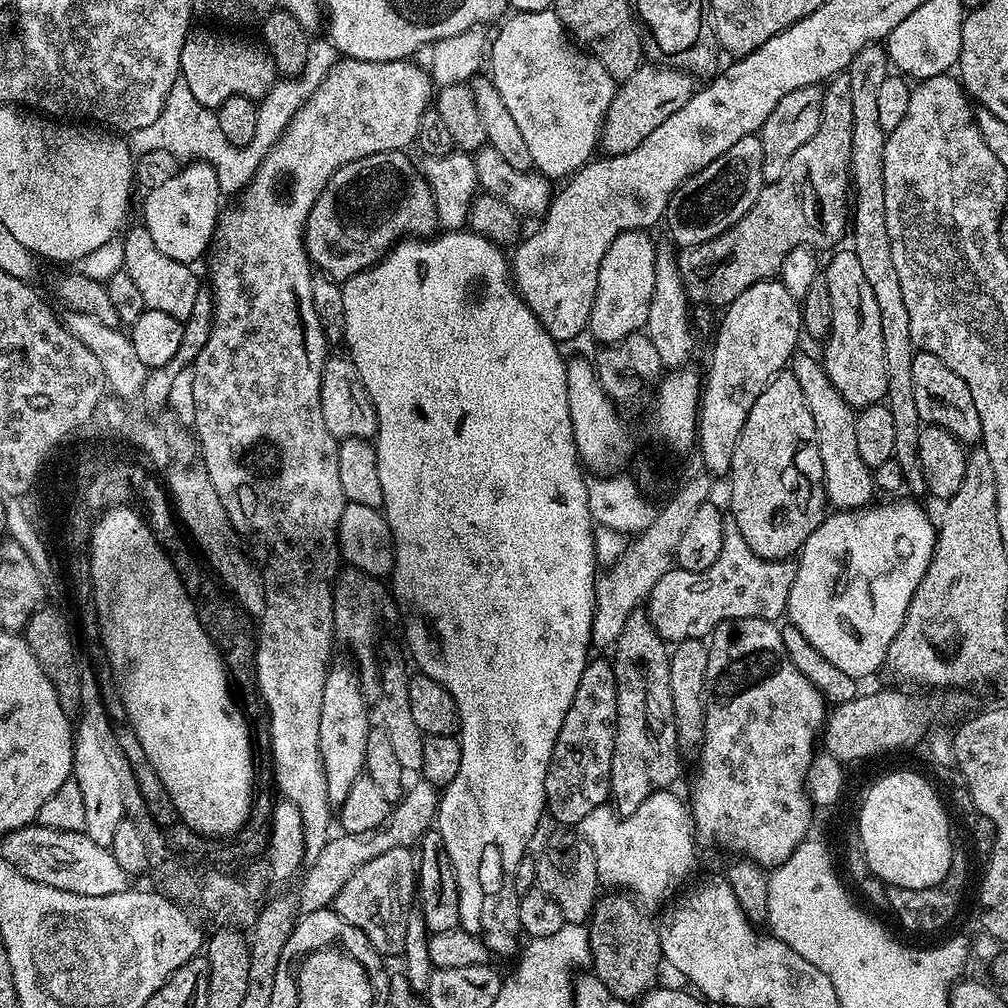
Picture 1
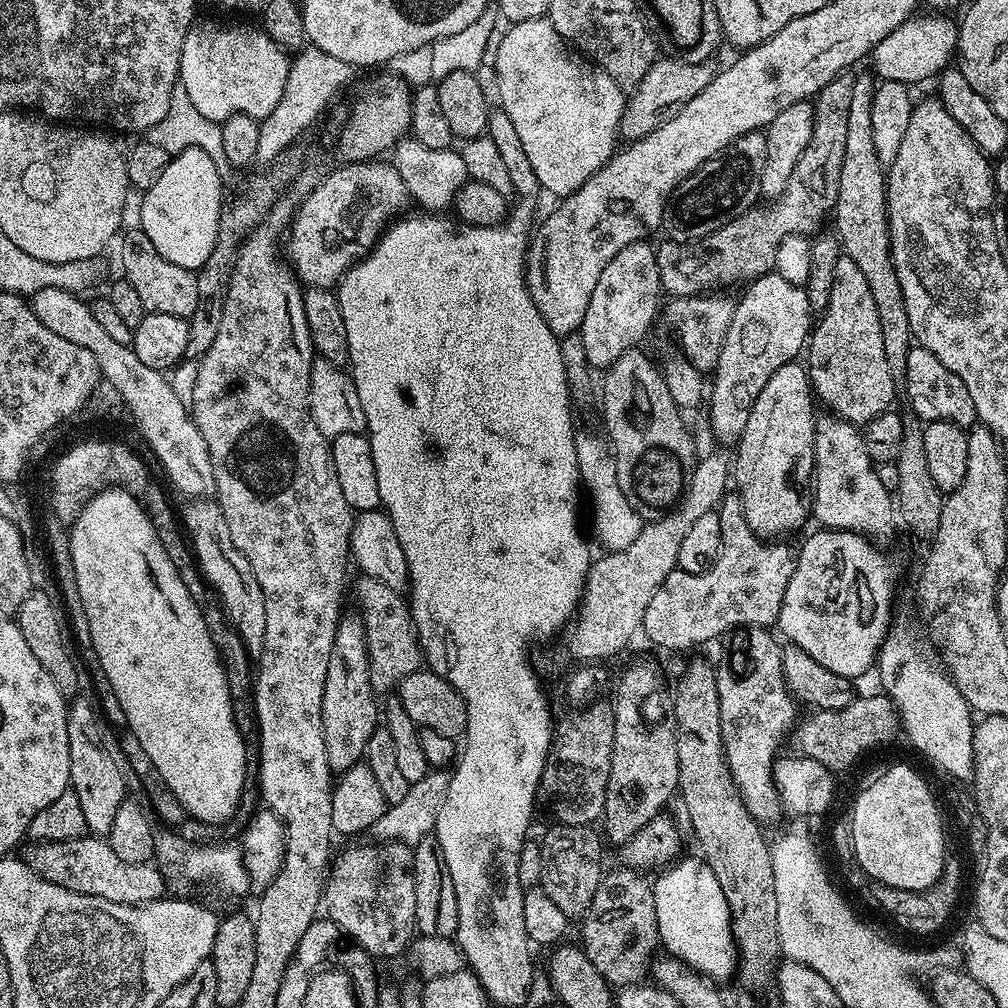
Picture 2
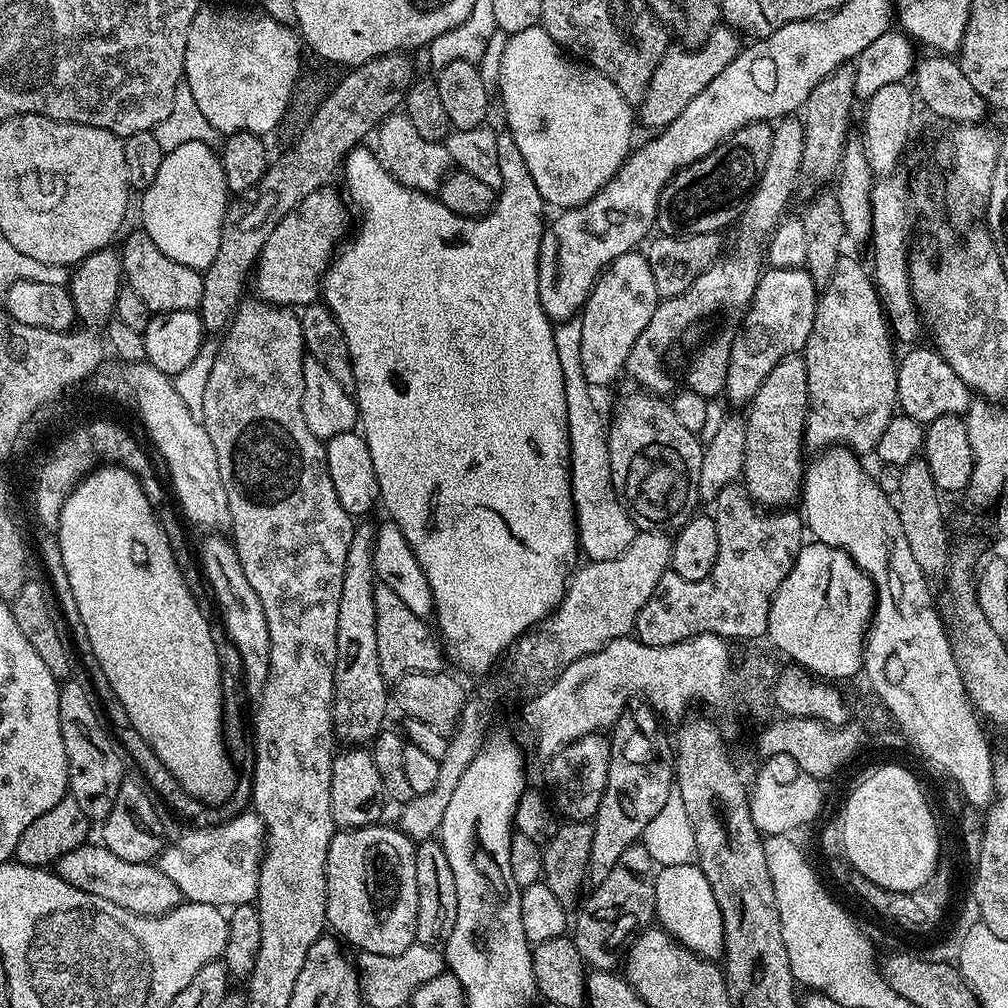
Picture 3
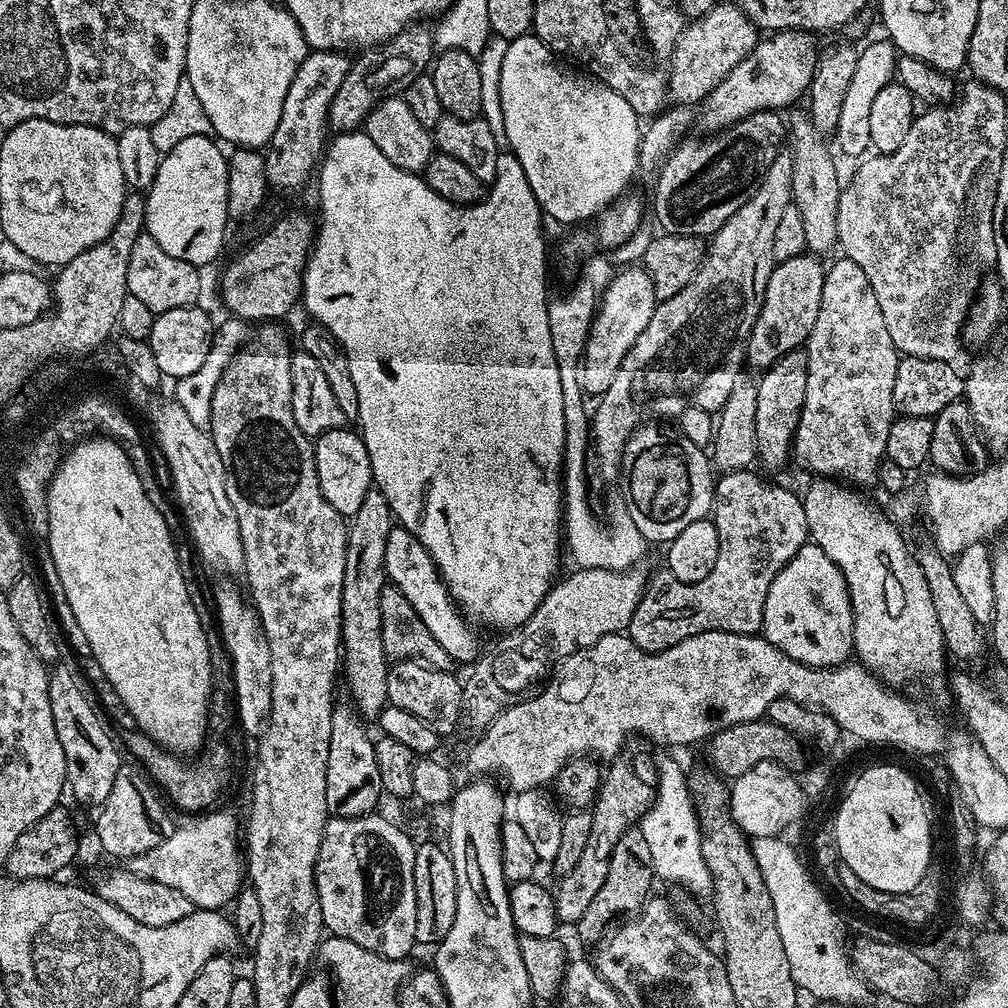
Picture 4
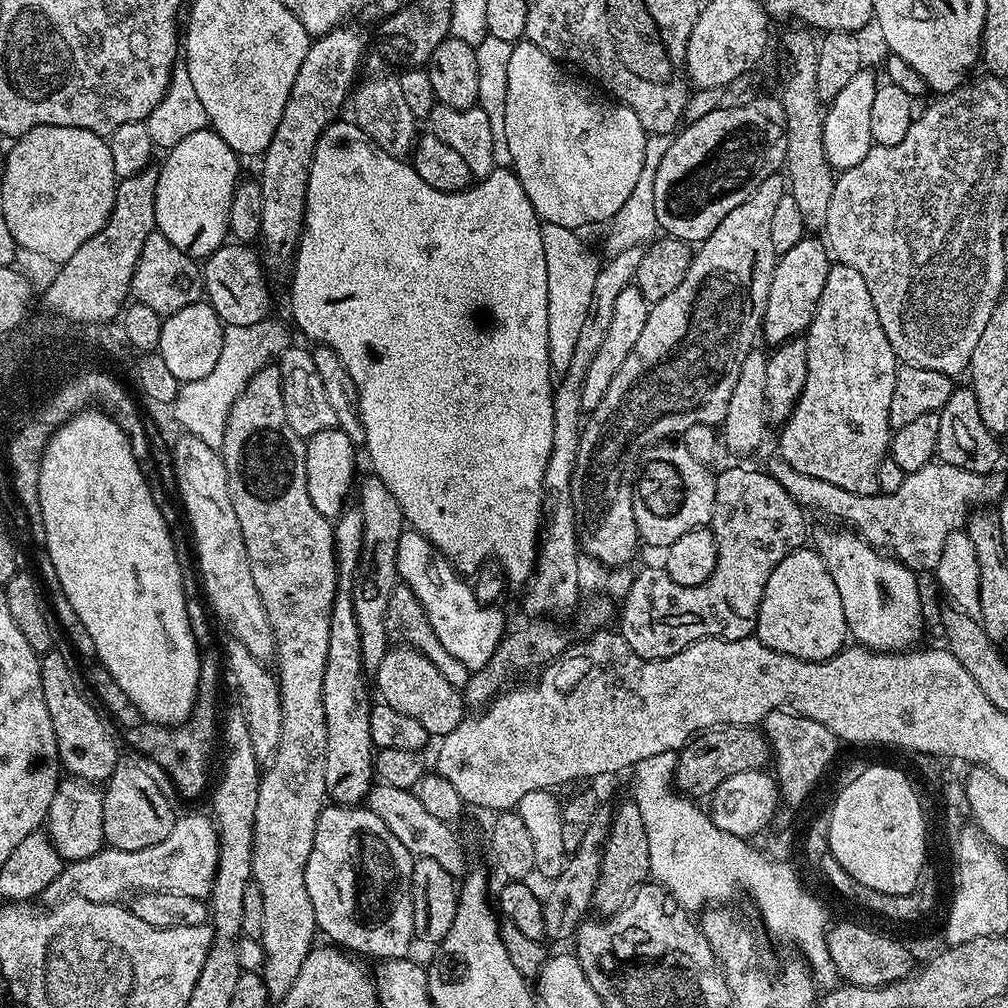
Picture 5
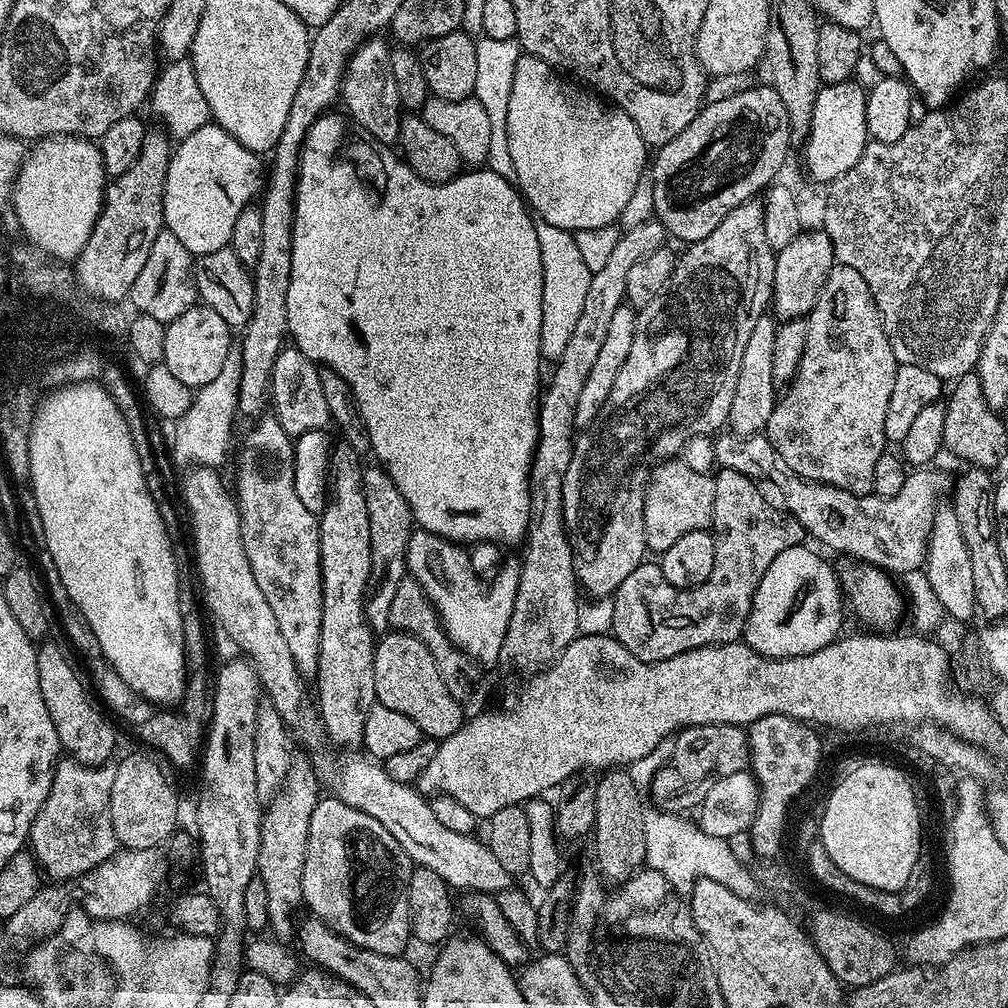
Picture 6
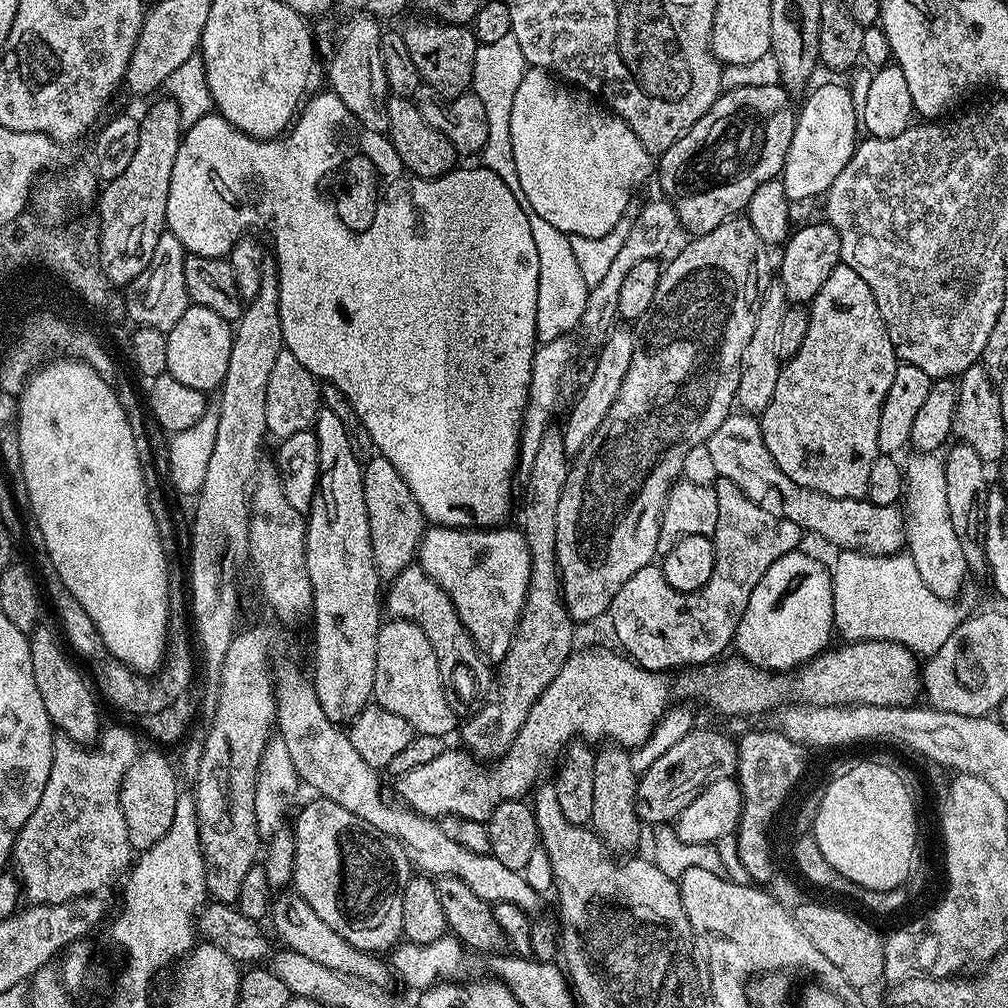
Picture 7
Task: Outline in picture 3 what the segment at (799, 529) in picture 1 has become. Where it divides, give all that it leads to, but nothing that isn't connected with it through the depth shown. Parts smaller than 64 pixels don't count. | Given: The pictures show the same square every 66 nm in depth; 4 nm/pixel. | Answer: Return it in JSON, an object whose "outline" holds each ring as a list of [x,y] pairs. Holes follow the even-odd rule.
{"outline":[[[803,355],[782,358],[782,362],[778,362],[770,374],[766,374],[766,382],[758,386],[758,394],[754,394],[747,412],[746,462],[742,483],[752,499],[765,509],[787,509],[799,501],[804,487],[808,375]]]}

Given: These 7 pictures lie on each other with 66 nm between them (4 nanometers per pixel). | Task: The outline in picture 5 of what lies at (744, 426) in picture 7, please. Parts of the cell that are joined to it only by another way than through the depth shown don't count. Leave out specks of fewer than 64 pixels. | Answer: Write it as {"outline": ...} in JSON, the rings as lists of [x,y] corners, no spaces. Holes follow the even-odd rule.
{"outline":[[[776,462],[776,465],[770,468],[770,472],[775,476],[776,481],[800,503],[801,508],[805,510],[817,508],[824,516],[845,520],[848,523],[845,525],[850,526],[851,531],[863,536],[866,543],[895,556],[897,560],[901,560],[907,568],[911,568],[917,574],[923,573],[923,568],[935,569],[938,558],[942,554],[942,546],[946,544],[946,538],[950,533],[965,527],[970,515],[968,504],[976,504],[979,500],[993,499],[992,501],[995,501],[1006,492],[1004,480],[1000,474],[979,476],[970,470],[962,470],[958,466],[939,462],[922,466],[922,470],[917,472],[907,473],[902,486],[899,490],[894,490],[894,494],[877,494],[875,496],[850,494],[850,490],[842,490],[830,482],[822,482],[822,478],[810,478],[806,474],[798,474],[798,470],[794,470],[783,462]]]}

